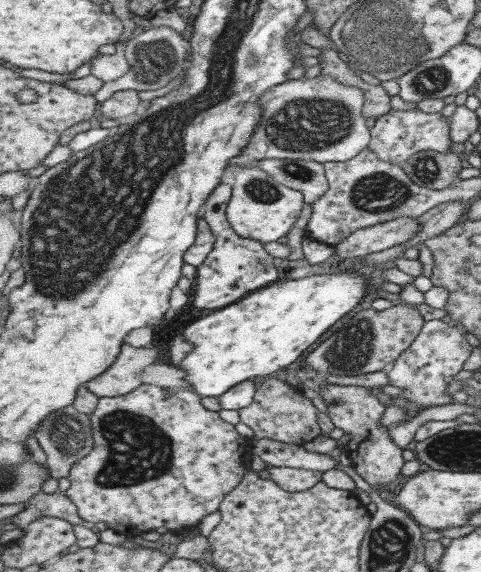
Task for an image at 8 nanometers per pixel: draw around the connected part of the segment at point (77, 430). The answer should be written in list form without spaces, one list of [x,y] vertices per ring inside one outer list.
[[[73,404],[49,414],[41,426],[37,428],[35,435],[40,447],[46,454],[46,465],[49,474],[54,479],[70,478],[73,467],[84,458],[87,458],[96,442],[94,439],[93,425],[89,419]]]

